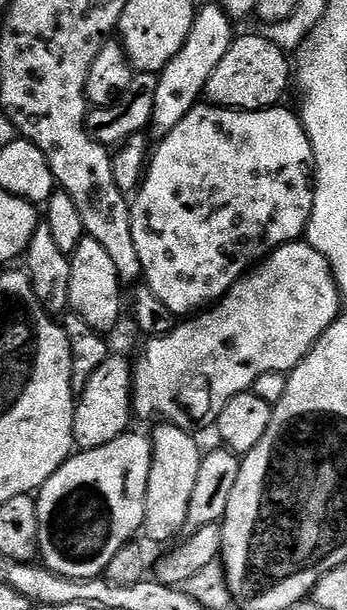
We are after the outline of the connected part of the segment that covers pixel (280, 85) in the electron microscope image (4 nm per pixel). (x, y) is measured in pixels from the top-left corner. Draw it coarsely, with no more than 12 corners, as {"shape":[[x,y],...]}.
{"shape":[[267,36],[232,40],[205,97],[242,113],[274,109],[293,65]]}

